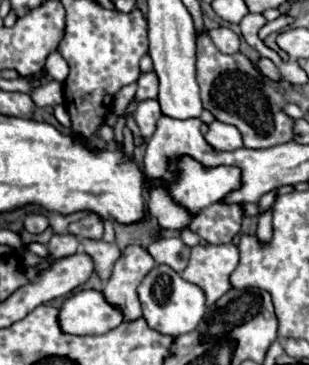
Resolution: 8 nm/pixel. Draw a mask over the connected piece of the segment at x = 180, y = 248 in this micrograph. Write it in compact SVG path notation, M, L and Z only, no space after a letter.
M170 237L170 239L158 239L154 243L150 243L148 253L154 257L156 263L164 263L170 265L174 271L182 273L188 265L188 257L190 257L190 247L178 239L178 237Z

